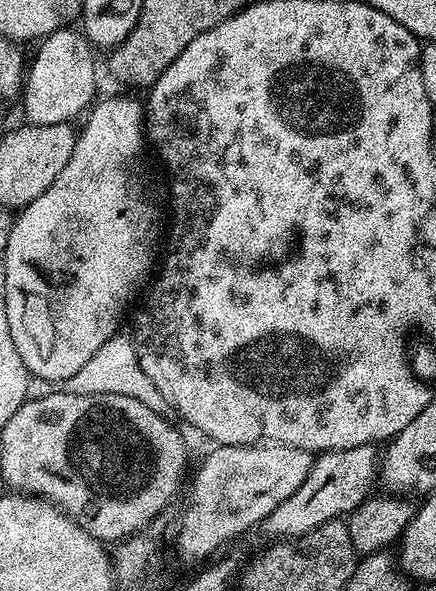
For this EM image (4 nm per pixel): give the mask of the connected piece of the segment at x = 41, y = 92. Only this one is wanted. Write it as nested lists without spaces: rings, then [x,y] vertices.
[[[73,27],[57,28],[51,36],[45,37],[37,45],[38,53],[29,61],[24,77],[24,91],[20,105],[26,111],[25,119],[31,124],[65,124],[73,121],[73,116],[81,117],[91,107],[94,96],[94,55],[95,49],[81,31]]]

